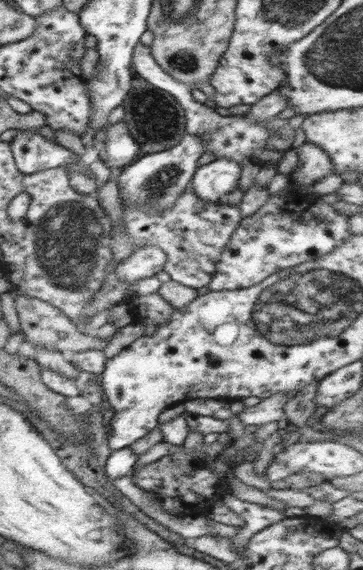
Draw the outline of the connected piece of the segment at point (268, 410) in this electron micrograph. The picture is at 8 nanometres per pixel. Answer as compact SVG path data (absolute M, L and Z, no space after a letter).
M274 394L269 398L263 399L257 406L245 407L245 409L234 418L250 426L251 424L260 426L268 422L279 421L286 418L284 414L284 404L295 396L292 394Z

